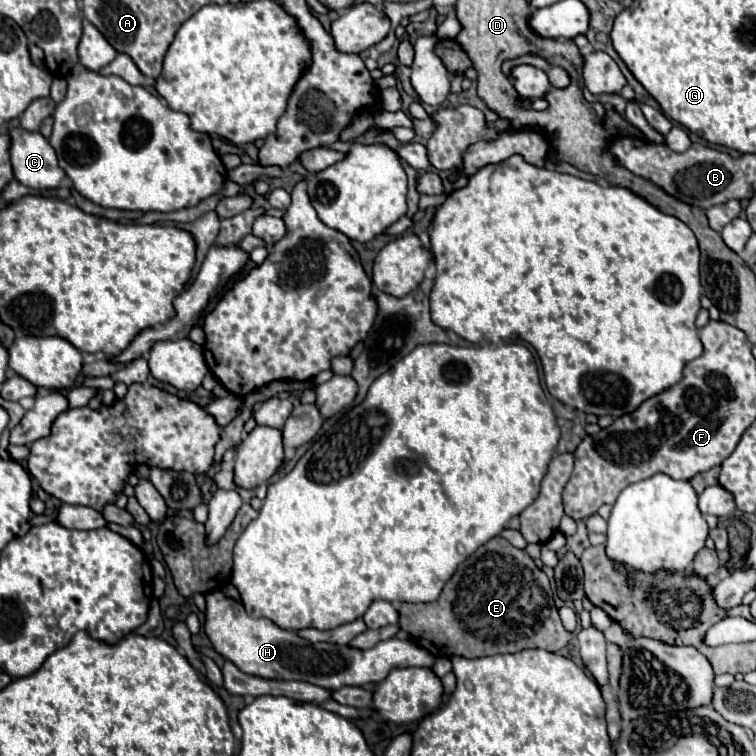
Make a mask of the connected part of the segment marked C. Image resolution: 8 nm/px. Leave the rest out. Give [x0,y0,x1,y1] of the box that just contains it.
[9,127,65,189]

